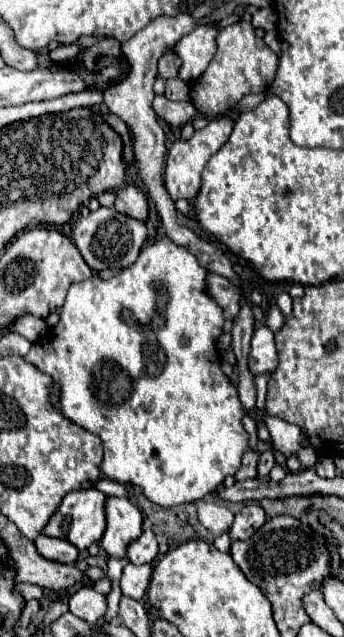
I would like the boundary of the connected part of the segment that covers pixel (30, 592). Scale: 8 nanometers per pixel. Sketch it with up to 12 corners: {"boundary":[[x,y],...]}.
{"boundary":[[18,583],[16,591],[24,601],[42,599],[44,591],[38,585]]}

